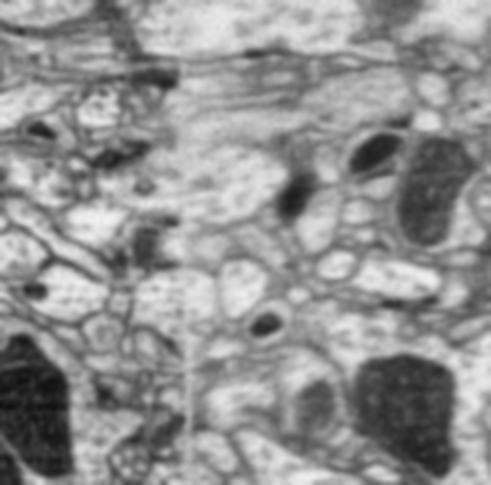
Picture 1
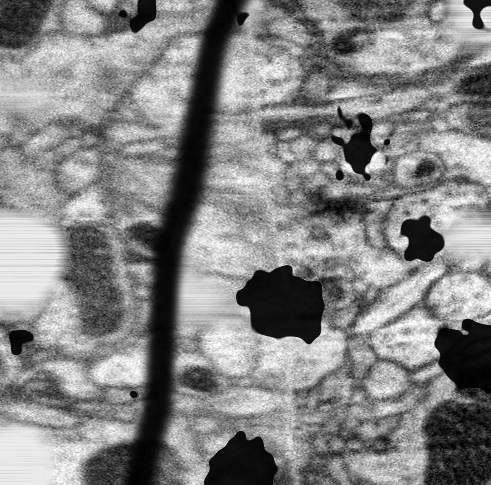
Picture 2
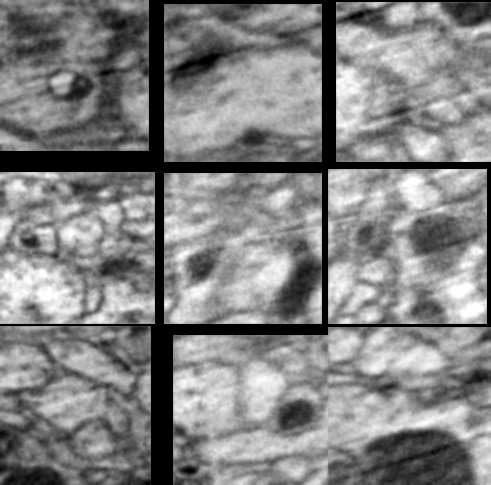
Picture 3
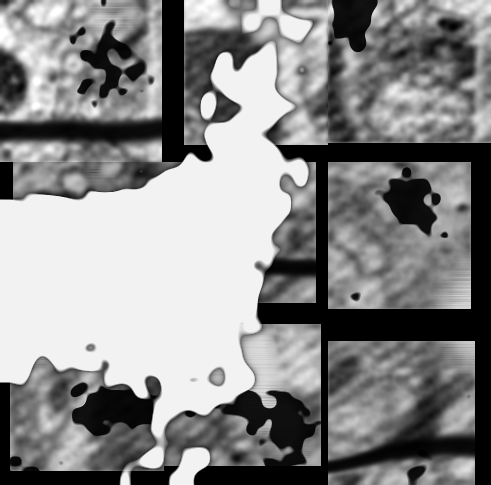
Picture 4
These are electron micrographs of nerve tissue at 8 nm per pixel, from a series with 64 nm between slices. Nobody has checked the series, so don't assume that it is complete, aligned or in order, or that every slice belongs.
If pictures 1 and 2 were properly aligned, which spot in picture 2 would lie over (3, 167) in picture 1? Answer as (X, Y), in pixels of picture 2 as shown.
(466, 204)

